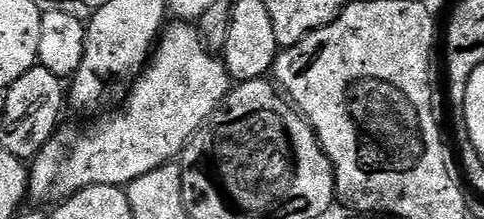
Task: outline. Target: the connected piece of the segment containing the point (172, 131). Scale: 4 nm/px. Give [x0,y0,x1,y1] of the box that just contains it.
[29,21,232,203]

